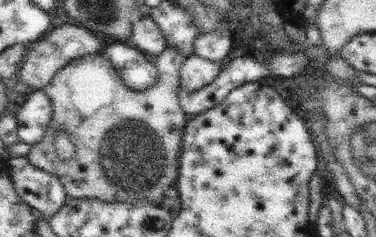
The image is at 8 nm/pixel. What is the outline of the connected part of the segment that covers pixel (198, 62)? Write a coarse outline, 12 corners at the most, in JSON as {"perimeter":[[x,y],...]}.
{"perimeter":[[192,54],[180,86],[192,93],[220,74],[220,64]]}

